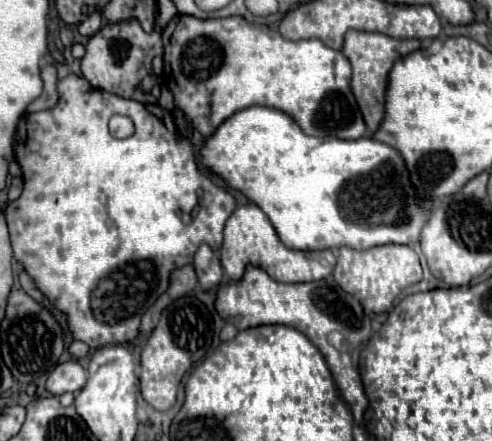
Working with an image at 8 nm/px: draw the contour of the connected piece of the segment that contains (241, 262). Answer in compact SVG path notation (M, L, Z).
M247 203L247 205L239 205L225 223L225 239L221 245L221 265L231 281L241 279L247 265L255 265L267 271L275 281L305 283L305 281L317 281L331 275L335 269L335 255L329 249L325 251L287 249L279 241L267 215L257 205Z

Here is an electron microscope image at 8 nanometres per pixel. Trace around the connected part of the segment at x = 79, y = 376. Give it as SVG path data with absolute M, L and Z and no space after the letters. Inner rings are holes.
M67 361L67 363L59 363L53 371L51 371L51 375L49 375L49 379L47 379L47 391L51 393L51 395L63 395L63 393L75 393L75 391L79 391L83 385L85 385L85 381L87 381L87 373L85 373L85 369L77 363L77 361Z

